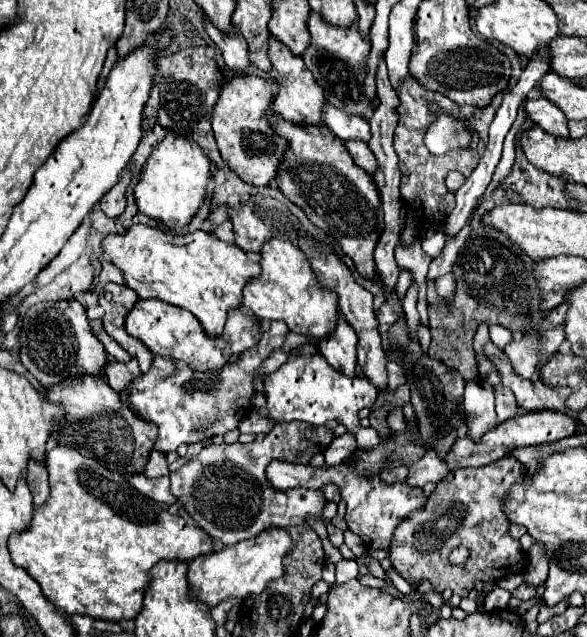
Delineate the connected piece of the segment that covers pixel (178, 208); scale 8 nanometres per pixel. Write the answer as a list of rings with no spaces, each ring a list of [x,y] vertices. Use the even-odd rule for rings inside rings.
[[[166,132],[164,140],[154,146],[134,188],[138,210],[154,220],[160,220],[170,230],[188,226],[200,206],[206,202],[206,186],[210,180],[208,166],[212,166],[212,162],[196,142],[176,136],[174,132]]]

